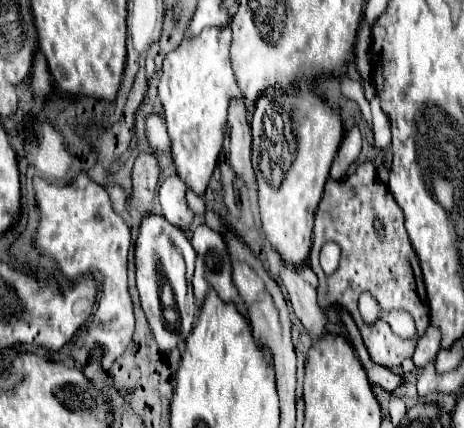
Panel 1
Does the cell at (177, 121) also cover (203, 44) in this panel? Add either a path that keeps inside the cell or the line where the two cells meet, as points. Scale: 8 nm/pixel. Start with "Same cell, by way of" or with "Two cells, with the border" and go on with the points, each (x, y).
Same cell, by way of (198, 85)

